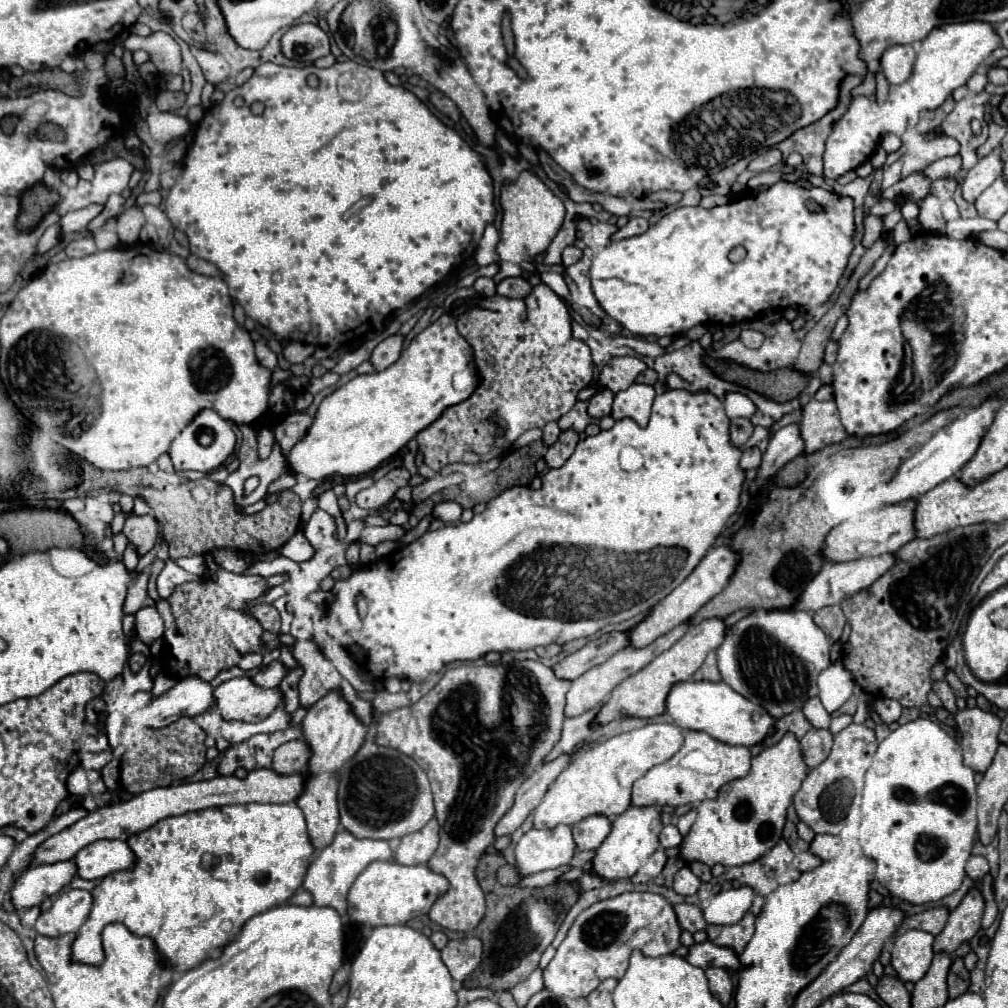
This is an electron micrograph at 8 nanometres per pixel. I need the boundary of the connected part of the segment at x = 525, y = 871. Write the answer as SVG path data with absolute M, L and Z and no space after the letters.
M558 826L552 830L532 828L522 836L514 848L518 876L530 876L542 870L566 866L576 852L570 826Z

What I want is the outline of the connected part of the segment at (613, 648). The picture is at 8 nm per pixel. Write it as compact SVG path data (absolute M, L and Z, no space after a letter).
M624 632L602 634L602 636L594 638L594 640L590 640L578 652L574 652L574 654L566 656L564 660L560 660L558 664L554 664L552 670L554 670L558 680L576 680L586 670L606 662L614 652L618 652L618 650L622 650L626 646L628 646L628 640L626 640Z

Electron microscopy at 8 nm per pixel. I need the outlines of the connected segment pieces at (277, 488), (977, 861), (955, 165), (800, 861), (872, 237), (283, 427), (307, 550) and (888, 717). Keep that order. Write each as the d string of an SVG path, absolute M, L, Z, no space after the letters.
M284 472L284 474L282 474L278 480L274 480L274 482L268 486L268 494L290 490L294 484L296 484L296 476L294 476L292 472Z
M972 856L966 864L966 874L972 878L972 880L980 880L988 874L988 862L984 856Z
M950 156L926 166L924 176L930 180L938 180L938 178L954 178L958 176L958 172L960 172L960 156Z
M800 852L796 854L796 858L792 860L792 866L800 872L810 872L814 868L818 868L822 864L822 860L818 856L814 856L812 852Z
M866 216L864 220L864 236L862 236L862 246L870 248L882 232L882 220L878 216Z
M292 412L290 416L286 416L282 422L278 422L274 426L276 440L280 442L284 456L290 452L290 448L296 442L300 442L304 438L304 434L310 428L310 424L312 424L312 418L306 412Z
M298 530L280 549L280 554L294 560L294 562L306 562L310 560L316 550L314 546L304 538L304 534Z
M880 698L880 700L876 700L874 710L880 714L880 718L882 718L886 724L898 722L898 718L900 718L900 714L902 714L902 706L900 706L896 700L890 700L890 698Z

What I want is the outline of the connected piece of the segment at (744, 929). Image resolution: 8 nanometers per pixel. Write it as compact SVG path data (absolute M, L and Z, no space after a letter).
M748 912L734 926L708 926L706 934L712 944L722 948L732 948L736 954L742 954L742 950L750 942L750 936L754 934L754 916Z

